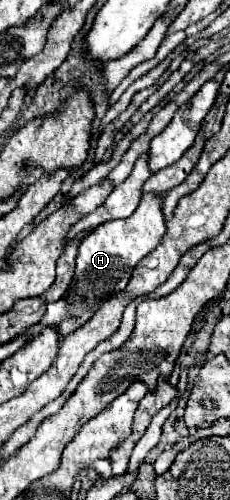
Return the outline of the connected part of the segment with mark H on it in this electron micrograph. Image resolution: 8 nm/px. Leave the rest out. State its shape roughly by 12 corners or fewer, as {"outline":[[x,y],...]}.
{"outline":[[161,197],[107,221],[79,245],[69,295],[25,335],[85,325],[159,245]]}

